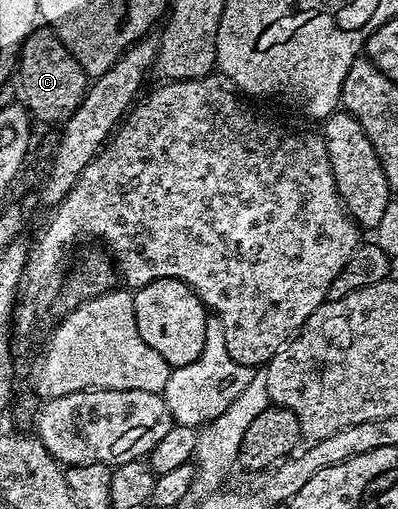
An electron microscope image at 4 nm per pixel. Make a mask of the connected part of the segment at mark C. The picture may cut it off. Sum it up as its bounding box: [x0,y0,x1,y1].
[18,26,90,124]

